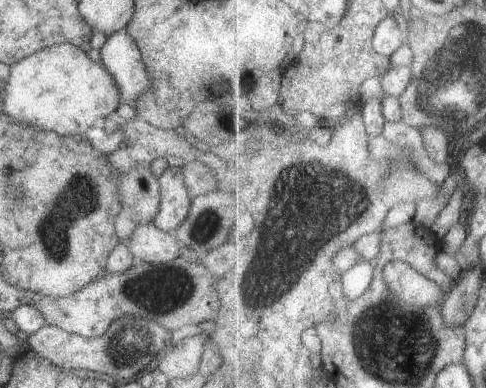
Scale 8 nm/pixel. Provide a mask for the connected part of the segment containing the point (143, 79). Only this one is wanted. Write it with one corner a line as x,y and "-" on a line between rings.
125,29
106,37
100,48
100,63
120,88
121,97
136,100
150,87
150,78
136,42

